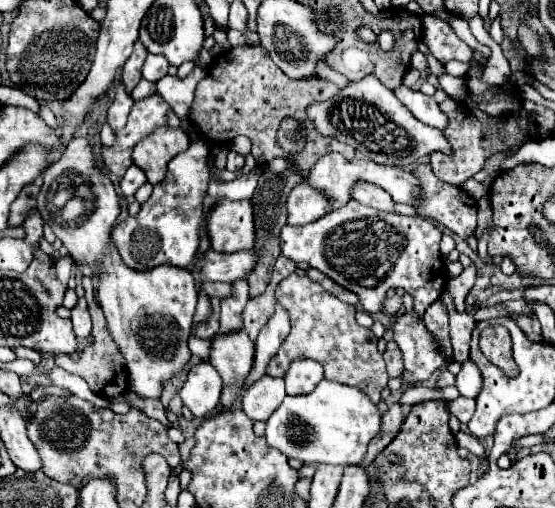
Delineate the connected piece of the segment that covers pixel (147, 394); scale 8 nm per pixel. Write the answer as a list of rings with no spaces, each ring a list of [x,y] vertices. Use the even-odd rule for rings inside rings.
[[[76,136],[66,150],[62,152],[60,160],[50,164],[44,170],[44,184],[38,194],[38,212],[42,214],[44,222],[48,224],[48,174],[66,174],[76,172],[84,178],[84,182],[90,186],[96,208],[88,216],[86,222],[78,226],[60,226],[50,224],[56,238],[66,246],[68,254],[72,256],[74,264],[90,266],[98,272],[98,304],[106,318],[106,328],[116,342],[120,354],[124,356],[124,366],[128,370],[130,388],[138,398],[160,398],[164,384],[180,374],[186,364],[192,358],[192,352],[188,348],[190,338],[190,326],[192,316],[196,312],[196,300],[198,290],[190,276],[190,272],[178,266],[162,264],[152,270],[136,272],[120,260],[114,244],[112,244],[112,222],[120,214],[118,194],[114,190],[112,180],[98,168],[94,150],[86,136]]]

